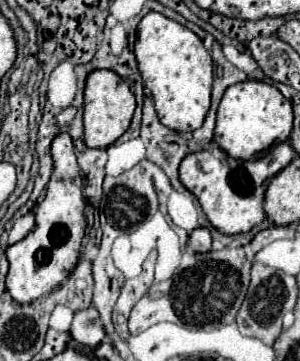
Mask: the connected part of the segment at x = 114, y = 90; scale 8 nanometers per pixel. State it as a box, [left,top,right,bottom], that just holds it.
[83,70,135,148]

